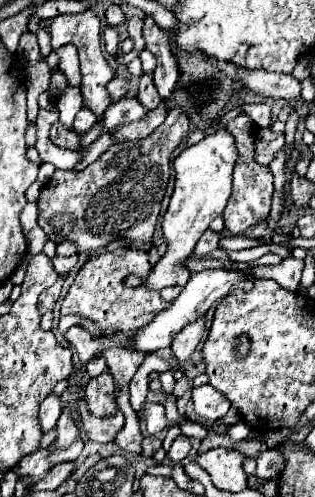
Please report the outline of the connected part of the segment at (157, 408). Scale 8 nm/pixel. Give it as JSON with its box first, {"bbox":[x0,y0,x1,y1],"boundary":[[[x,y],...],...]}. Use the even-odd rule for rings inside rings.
{"bbox":[141,404,169,434],"boundary":[[[145,404],[141,418],[147,420],[149,434],[159,434],[161,430],[165,430],[165,426],[169,426],[169,422],[165,418],[165,408],[161,404]]]}

